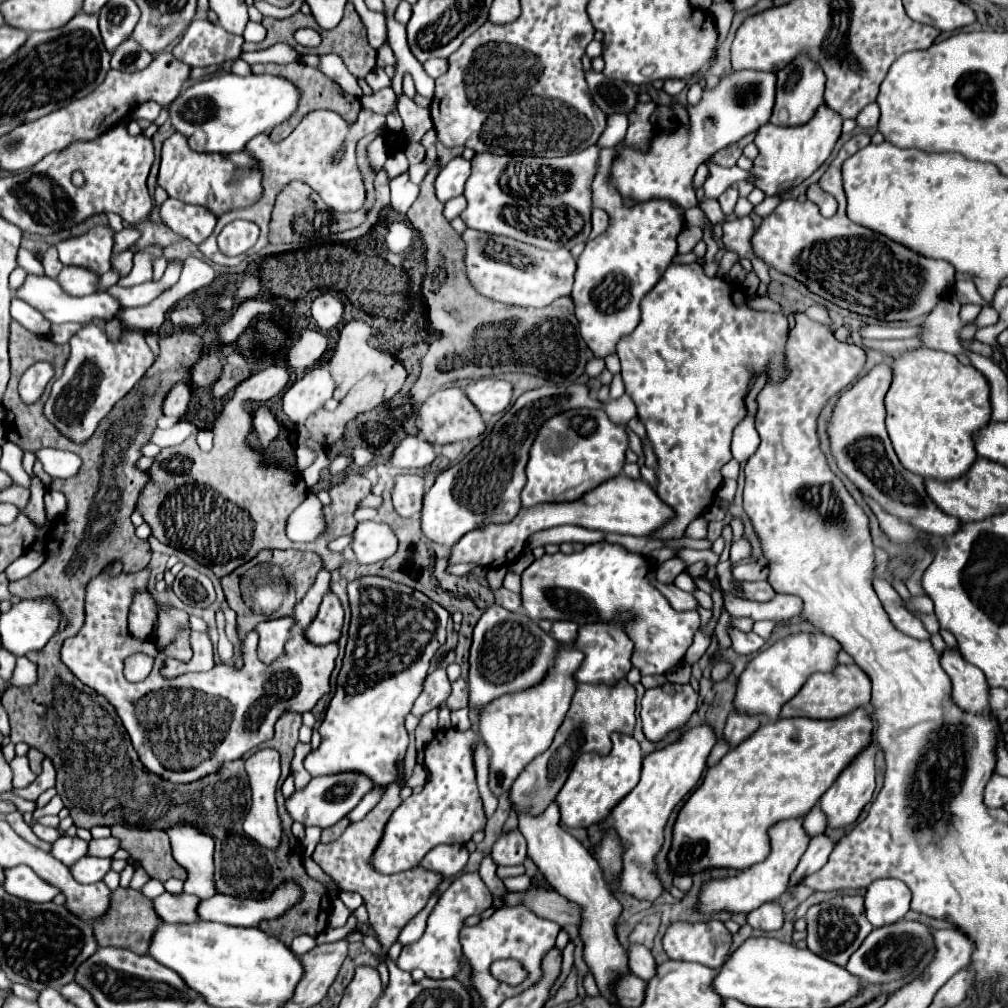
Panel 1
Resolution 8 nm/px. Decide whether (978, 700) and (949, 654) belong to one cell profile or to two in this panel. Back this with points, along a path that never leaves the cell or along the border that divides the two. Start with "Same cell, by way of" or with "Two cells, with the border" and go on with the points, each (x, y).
Same cell, by way of (964, 673)

